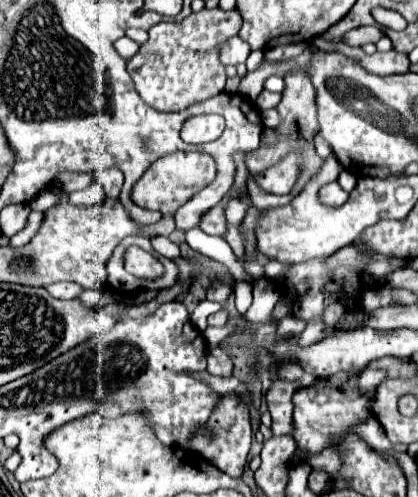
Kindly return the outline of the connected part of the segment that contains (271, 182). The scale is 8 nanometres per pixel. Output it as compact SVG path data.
M290 155L260 177L260 185L272 193L286 193L292 189L298 173L298 157Z

